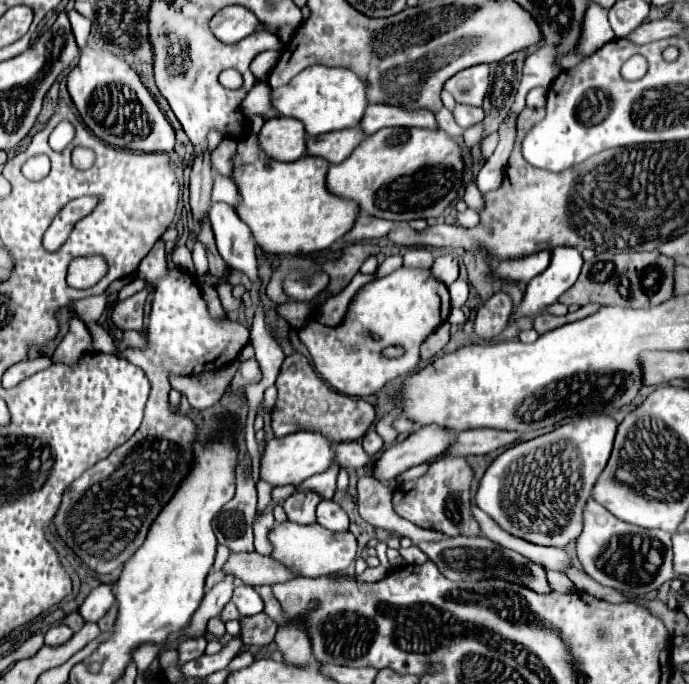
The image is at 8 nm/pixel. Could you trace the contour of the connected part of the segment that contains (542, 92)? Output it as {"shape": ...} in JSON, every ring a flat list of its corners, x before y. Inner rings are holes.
{"shape":[[533,88,526,96,526,106,529,108,543,108,546,105,547,89]]}

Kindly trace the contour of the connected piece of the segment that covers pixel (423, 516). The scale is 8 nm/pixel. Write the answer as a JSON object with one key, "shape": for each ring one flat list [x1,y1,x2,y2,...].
{"shape":[[437,458,429,464,429,470,421,478,397,486,393,494,393,508,405,520,421,528,437,530,447,536,477,536,479,526,469,512,471,480,473,480,473,472,467,466,465,458]]}

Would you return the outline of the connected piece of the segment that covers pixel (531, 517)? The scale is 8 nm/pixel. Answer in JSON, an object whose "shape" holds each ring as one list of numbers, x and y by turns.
{"shape":[[589,416,589,418,577,418,565,426,559,426,549,434,507,448,503,454,499,454,493,460,493,464,483,474,475,494,475,504,511,536,517,536,521,540,539,546,565,548,567,544,575,542,583,530,583,508,591,496,593,484,607,466,613,448,615,430,617,424,613,418]]}

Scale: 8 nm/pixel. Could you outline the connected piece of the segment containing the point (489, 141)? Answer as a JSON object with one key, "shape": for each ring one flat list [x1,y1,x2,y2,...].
{"shape":[[495,132,495,134,491,134,491,136,487,136,487,138,483,138,481,142,481,155,487,160,497,147,497,142,499,142,499,134]]}

